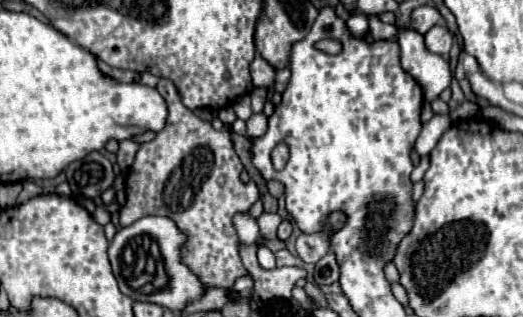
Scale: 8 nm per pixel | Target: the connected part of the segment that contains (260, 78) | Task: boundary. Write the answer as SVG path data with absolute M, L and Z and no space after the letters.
M255 55L255 59L251 61L253 85L255 87L271 87L273 85L273 77L275 77L275 69L261 55Z

